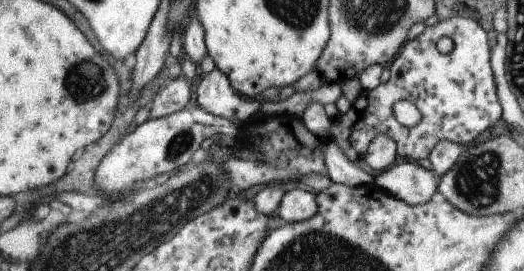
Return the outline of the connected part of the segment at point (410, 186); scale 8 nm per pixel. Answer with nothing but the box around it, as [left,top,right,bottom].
[373,160,437,205]

